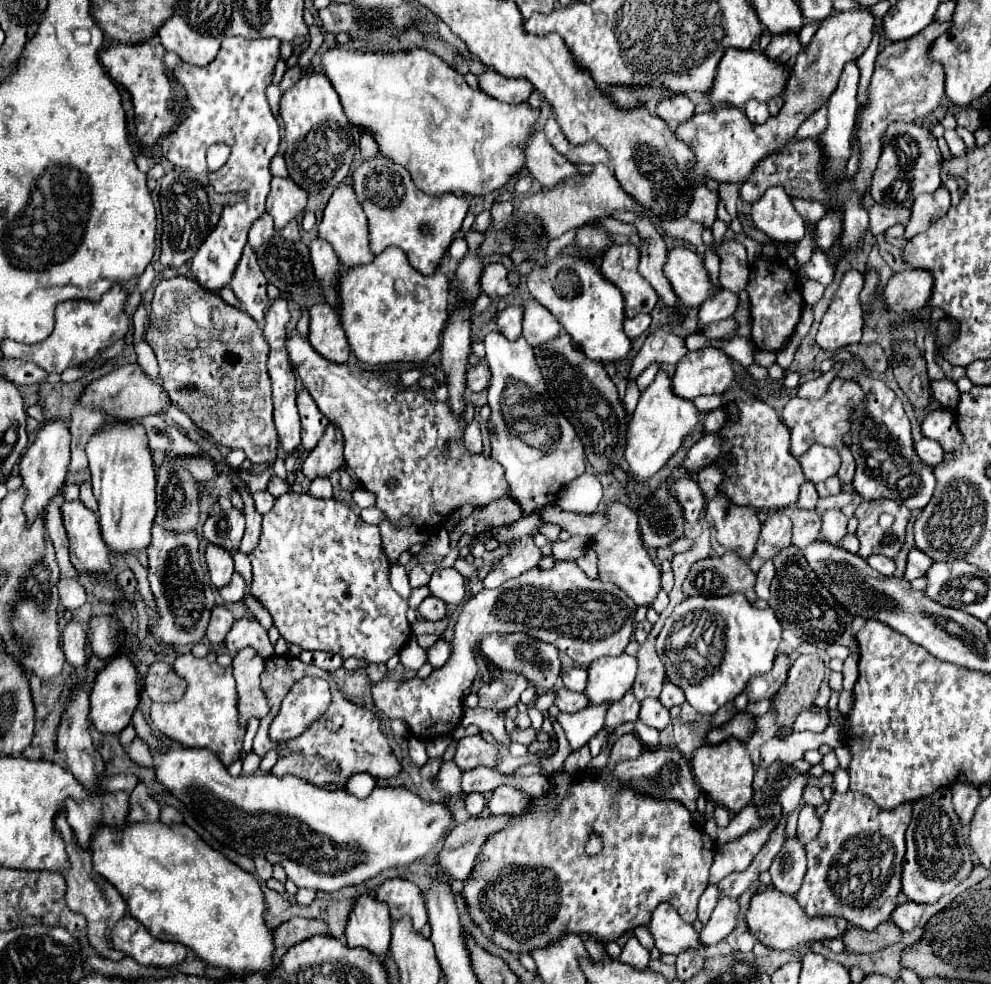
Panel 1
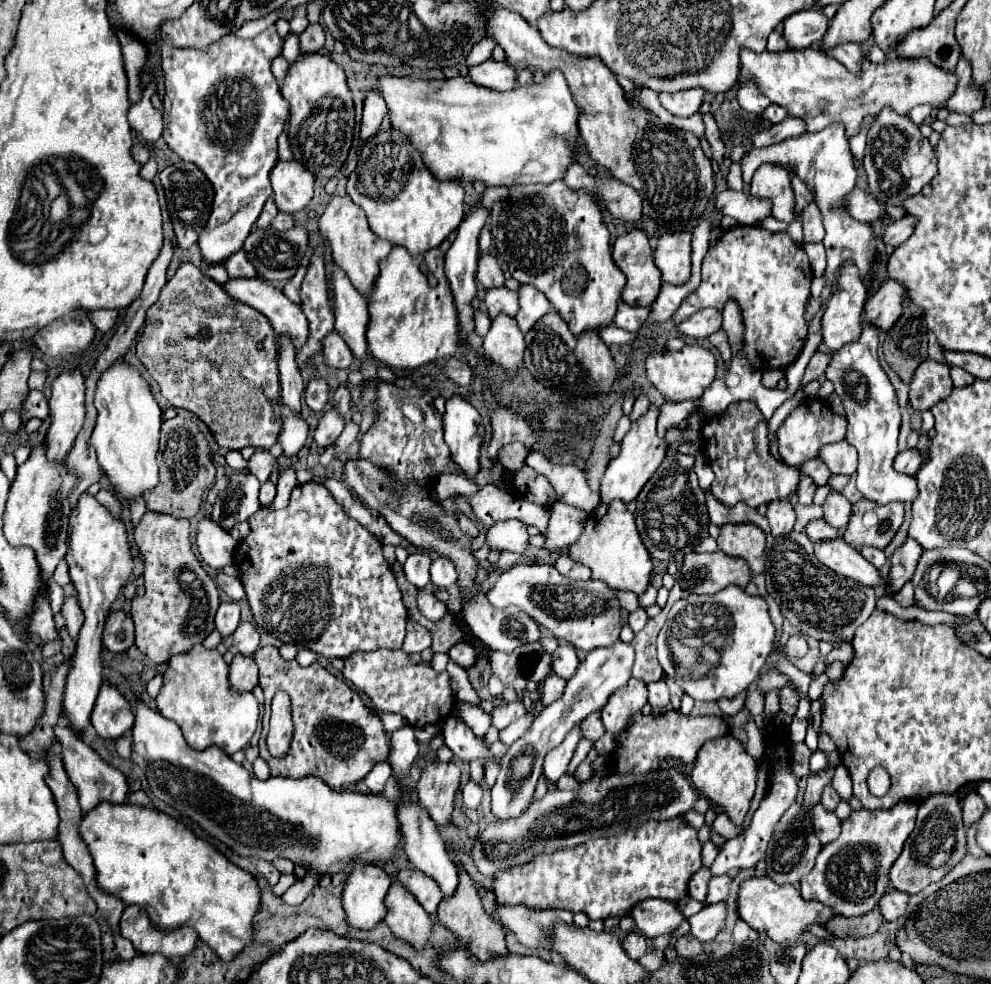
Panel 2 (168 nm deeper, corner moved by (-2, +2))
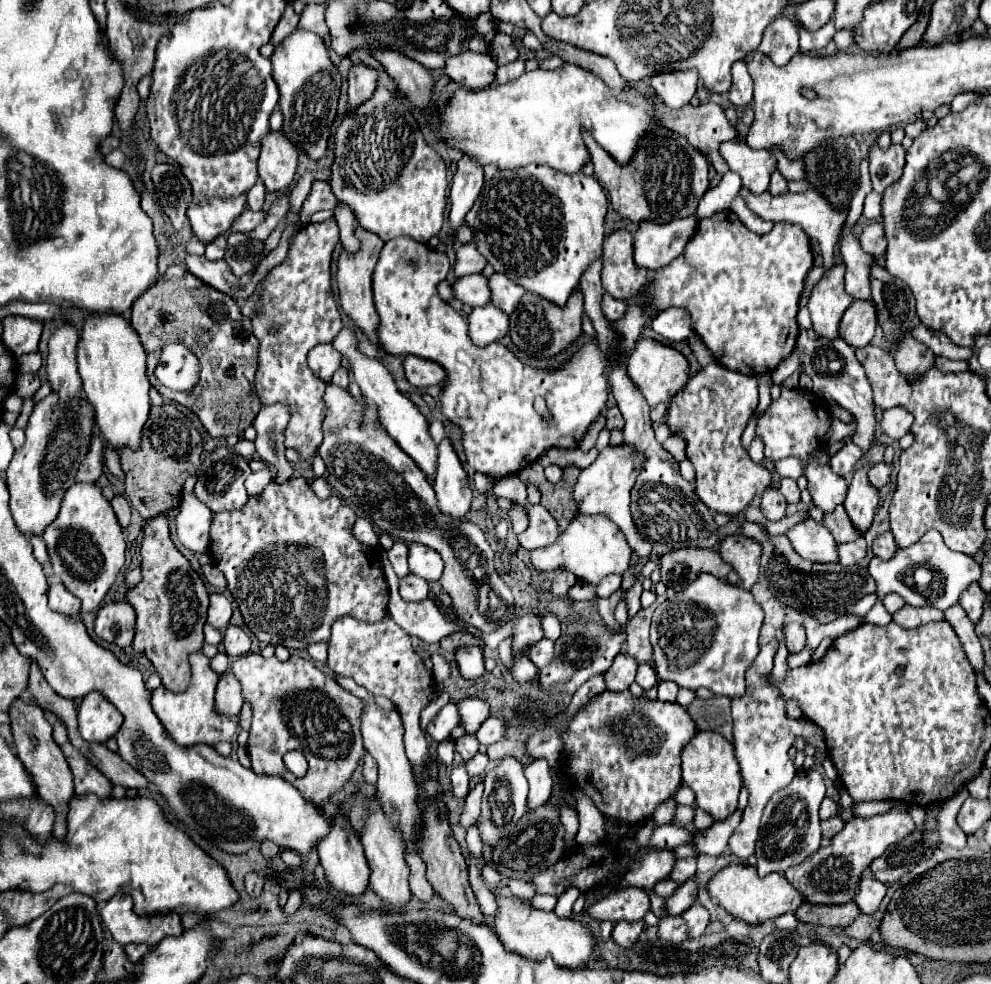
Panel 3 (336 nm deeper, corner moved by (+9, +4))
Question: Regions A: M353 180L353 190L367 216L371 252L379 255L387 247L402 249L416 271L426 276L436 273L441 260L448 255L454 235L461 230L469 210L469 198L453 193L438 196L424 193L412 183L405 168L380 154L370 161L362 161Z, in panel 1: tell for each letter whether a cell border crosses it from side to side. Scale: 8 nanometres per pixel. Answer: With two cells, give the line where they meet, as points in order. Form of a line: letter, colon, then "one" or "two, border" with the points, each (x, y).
A: one

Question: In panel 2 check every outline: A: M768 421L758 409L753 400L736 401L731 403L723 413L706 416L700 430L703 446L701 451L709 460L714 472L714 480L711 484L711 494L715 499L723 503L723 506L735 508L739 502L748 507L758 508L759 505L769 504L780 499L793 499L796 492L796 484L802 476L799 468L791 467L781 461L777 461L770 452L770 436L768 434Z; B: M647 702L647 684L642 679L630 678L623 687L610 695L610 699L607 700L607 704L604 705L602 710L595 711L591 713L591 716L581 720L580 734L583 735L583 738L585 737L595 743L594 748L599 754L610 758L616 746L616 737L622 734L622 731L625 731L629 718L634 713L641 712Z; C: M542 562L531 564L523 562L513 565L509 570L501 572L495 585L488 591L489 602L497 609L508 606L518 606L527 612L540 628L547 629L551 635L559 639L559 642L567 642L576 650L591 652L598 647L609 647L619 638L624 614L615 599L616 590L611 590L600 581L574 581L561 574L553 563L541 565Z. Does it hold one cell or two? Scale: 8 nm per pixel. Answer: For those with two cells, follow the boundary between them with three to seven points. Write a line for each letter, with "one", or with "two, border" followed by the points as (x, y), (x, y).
A: one
B: two, border (600, 710), (600, 717), (605, 729), (604, 733), (594, 742)
C: one

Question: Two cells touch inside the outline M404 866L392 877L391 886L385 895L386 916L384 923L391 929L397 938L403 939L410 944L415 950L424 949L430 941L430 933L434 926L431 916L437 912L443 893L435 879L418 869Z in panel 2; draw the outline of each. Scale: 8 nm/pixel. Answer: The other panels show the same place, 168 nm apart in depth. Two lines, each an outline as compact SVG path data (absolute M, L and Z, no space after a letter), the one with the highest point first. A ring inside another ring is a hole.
M406 866L406 868L401 867L396 873L396 879L415 895L419 904L422 905L429 916L435 914L441 899L444 898L437 881L418 871L418 869L409 866Z
M396 875L390 876L391 886L387 890L384 902L386 907L384 923L397 938L403 939L415 950L424 949L430 941L434 922L415 895L396 879Z

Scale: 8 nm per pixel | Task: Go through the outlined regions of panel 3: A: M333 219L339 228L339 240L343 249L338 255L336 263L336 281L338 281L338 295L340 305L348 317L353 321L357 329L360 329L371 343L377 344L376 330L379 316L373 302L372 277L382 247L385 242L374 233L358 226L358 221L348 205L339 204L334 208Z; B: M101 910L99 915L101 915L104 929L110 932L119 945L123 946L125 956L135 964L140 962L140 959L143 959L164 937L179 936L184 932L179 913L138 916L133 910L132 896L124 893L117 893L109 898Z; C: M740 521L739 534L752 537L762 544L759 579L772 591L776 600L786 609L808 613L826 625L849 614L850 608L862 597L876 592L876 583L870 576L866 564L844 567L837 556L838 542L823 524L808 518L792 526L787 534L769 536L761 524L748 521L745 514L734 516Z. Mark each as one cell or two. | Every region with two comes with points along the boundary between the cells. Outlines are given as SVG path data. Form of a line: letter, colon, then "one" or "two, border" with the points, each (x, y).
A: two, border (357, 225), (353, 229), (353, 235), (358, 241), (358, 246), (354, 251), (343, 247)
B: two, border (123, 946), (128, 943), (144, 943), (150, 948)
C: two, border (786, 534), (785, 536), (791, 542), (791, 546), (807, 560), (838, 563)

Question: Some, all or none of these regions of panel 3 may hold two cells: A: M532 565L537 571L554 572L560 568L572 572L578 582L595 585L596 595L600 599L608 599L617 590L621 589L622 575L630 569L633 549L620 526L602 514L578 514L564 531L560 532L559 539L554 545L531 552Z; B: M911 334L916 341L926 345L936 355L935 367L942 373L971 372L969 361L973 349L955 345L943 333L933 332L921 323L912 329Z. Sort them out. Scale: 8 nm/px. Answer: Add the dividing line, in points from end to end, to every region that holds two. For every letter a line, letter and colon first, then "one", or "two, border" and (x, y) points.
A: two, border (621, 575), (608, 574), (595, 585)
B: two, border (936, 356), (945, 356), (952, 360), (968, 362)

